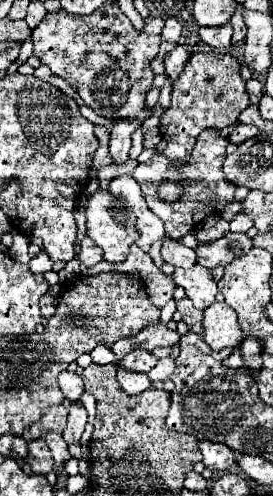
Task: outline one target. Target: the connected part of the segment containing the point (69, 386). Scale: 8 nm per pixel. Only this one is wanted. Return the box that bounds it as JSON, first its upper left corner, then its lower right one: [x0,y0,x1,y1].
[59,370,83,402]

